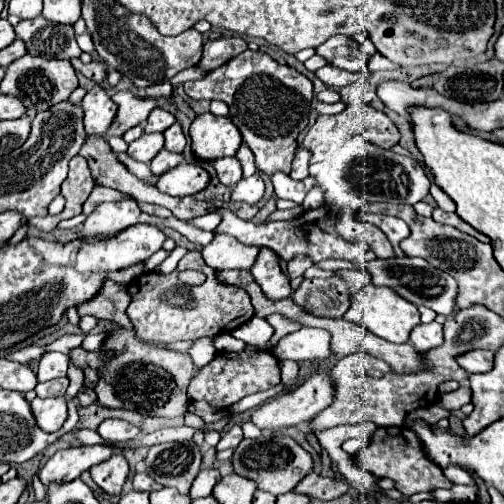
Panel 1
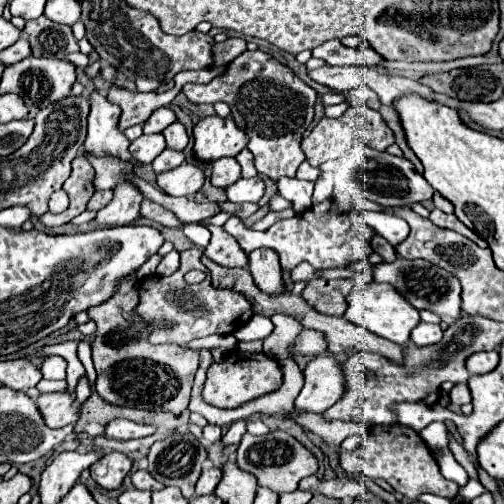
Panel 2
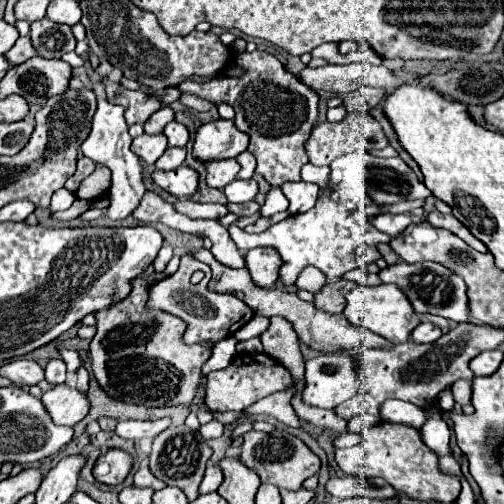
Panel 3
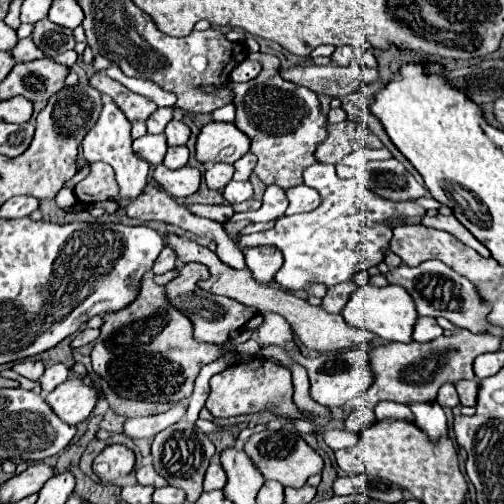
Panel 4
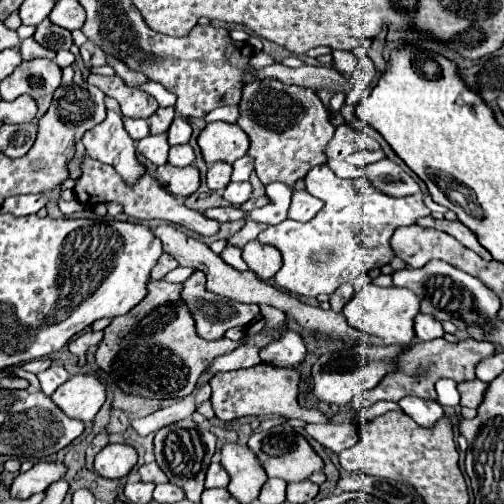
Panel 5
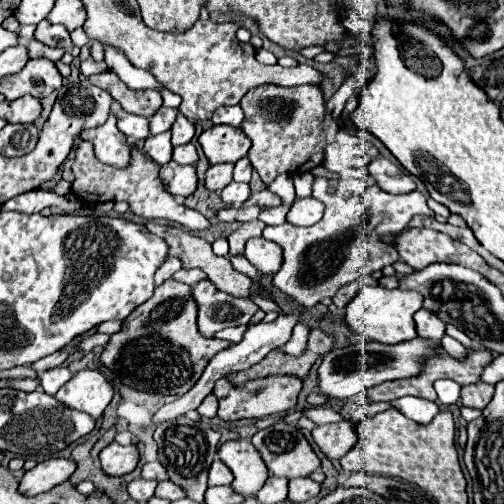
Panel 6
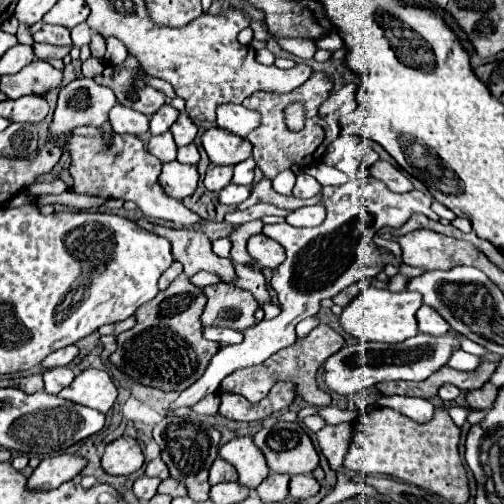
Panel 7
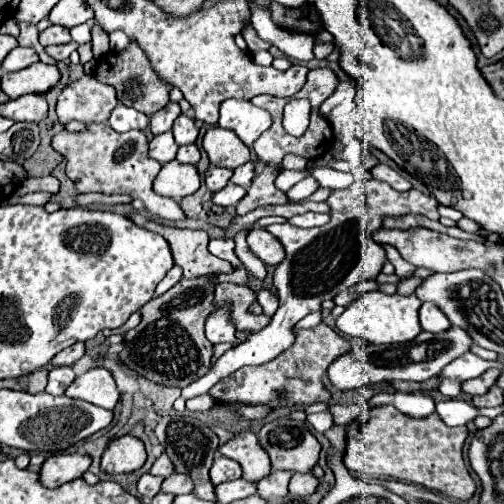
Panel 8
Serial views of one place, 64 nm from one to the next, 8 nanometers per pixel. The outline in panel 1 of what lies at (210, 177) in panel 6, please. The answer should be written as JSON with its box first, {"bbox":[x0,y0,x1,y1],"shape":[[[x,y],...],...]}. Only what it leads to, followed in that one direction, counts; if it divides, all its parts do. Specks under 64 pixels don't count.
{"bbox":[214,156,242,186],"shape":[[[234,156],[232,158],[220,158],[220,160],[216,160],[214,168],[216,168],[220,184],[224,184],[224,186],[234,186],[242,178],[240,162]]]}

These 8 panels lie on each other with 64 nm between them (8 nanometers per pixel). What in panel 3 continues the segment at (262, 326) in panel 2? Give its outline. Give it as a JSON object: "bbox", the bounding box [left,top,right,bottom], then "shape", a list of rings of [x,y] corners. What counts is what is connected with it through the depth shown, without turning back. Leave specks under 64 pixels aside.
{"bbox":[234,314,270,340],"shape":[[[256,314],[244,328],[240,328],[236,334],[234,334],[234,338],[238,338],[238,340],[248,340],[248,338],[258,338],[266,328],[268,328],[268,324],[270,324],[270,320],[268,318],[264,318],[264,316],[260,316],[260,314]]]}

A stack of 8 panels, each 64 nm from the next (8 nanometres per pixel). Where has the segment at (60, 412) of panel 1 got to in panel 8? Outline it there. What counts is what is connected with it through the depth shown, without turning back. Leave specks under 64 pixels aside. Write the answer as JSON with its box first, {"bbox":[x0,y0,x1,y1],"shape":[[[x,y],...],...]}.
{"bbox":[66,368,120,410],"shape":[[[92,368],[86,374],[78,376],[66,390],[70,398],[80,398],[96,406],[112,410],[120,400],[120,392],[112,374],[106,368]]]}

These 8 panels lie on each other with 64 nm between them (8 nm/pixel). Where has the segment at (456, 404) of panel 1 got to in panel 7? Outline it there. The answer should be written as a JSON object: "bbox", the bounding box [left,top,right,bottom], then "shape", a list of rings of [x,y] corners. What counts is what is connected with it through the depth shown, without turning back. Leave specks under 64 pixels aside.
{"bbox":[466,382,498,410],"shape":[[[488,382],[488,384],[486,384],[484,388],[480,388],[478,392],[468,392],[468,394],[466,394],[466,400],[468,400],[468,404],[470,404],[472,408],[488,410],[488,408],[492,408],[496,396],[498,396],[498,388]]]}

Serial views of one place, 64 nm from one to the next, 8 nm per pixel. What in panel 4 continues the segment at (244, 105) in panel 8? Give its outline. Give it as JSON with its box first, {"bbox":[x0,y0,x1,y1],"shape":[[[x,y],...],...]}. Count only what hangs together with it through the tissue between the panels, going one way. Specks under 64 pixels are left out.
{"bbox":[210,104,236,122],"shape":[[[226,104],[222,108],[216,108],[210,118],[216,120],[216,122],[234,122],[234,116],[236,116],[236,108],[234,104]]]}

